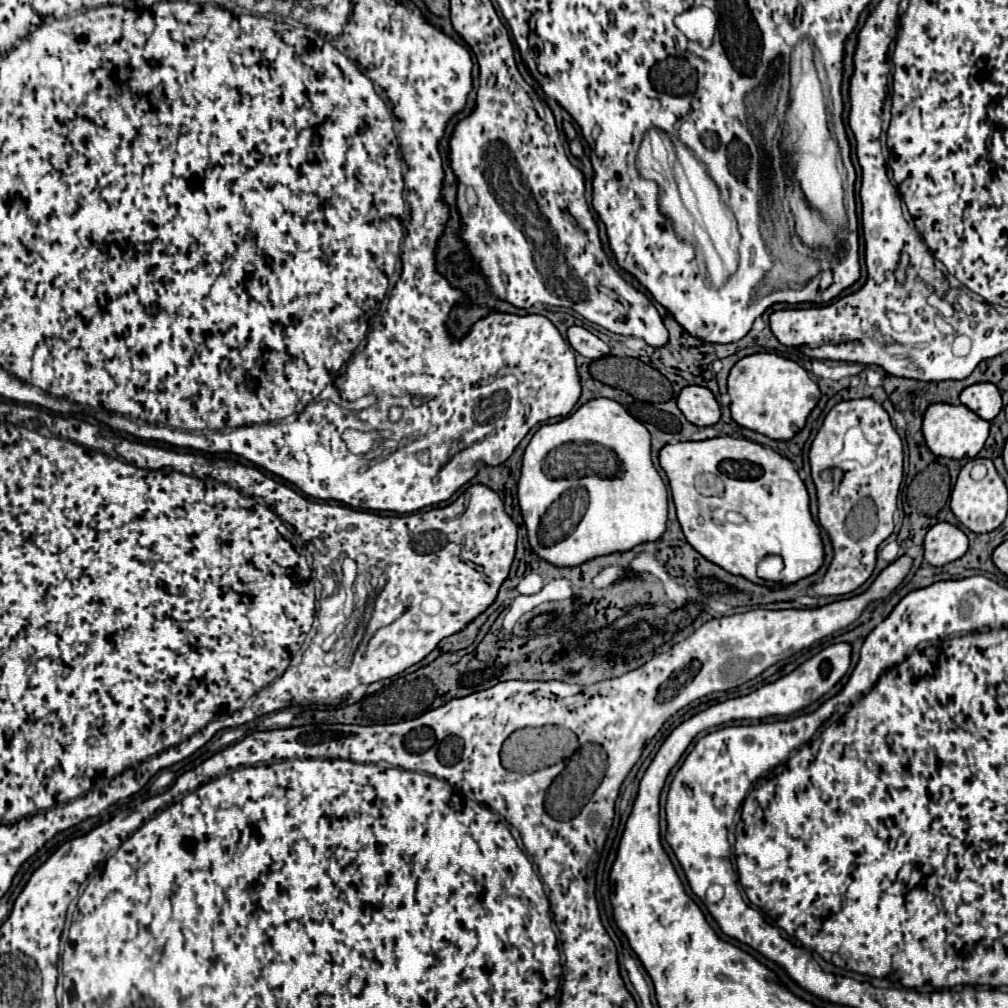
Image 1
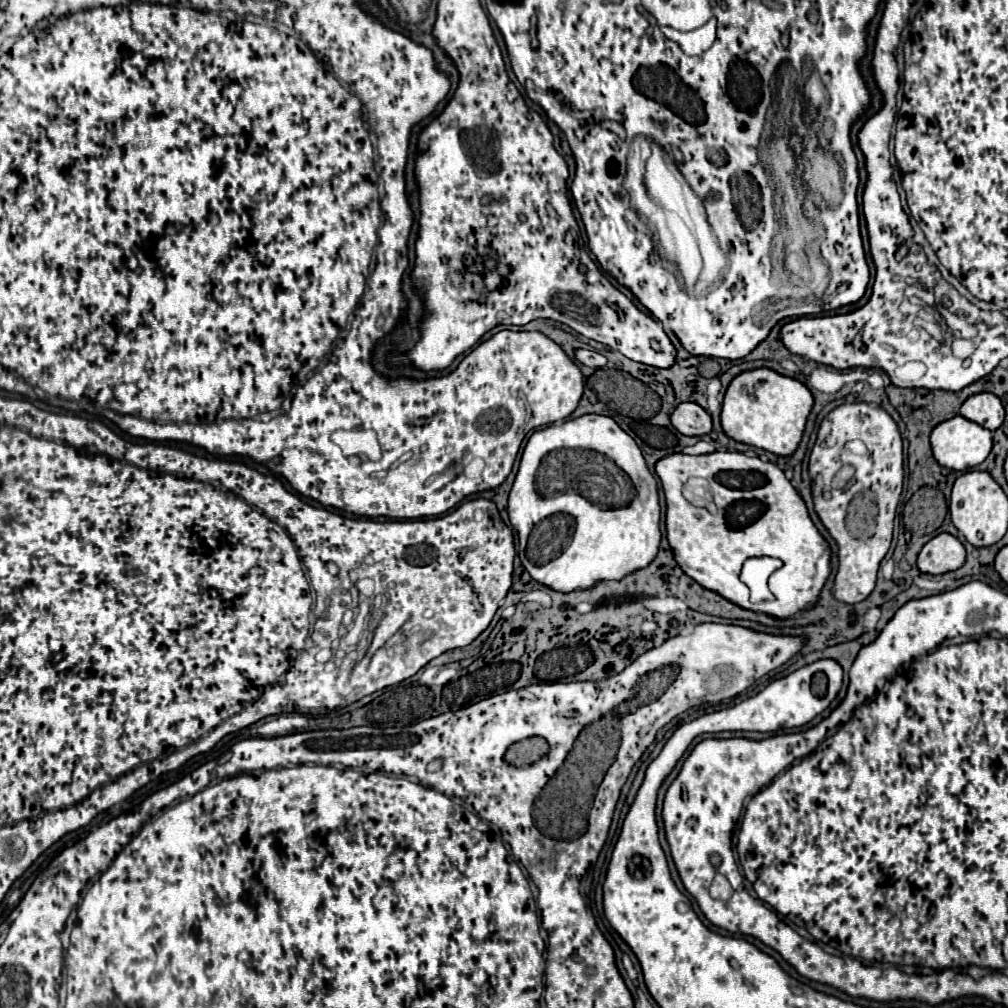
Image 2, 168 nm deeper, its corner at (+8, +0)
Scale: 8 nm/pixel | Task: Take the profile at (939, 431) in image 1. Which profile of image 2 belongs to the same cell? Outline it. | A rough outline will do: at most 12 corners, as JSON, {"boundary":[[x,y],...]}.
{"boundary":[[962,415],[940,423],[936,461],[970,471],[992,451],[992,431]]}

